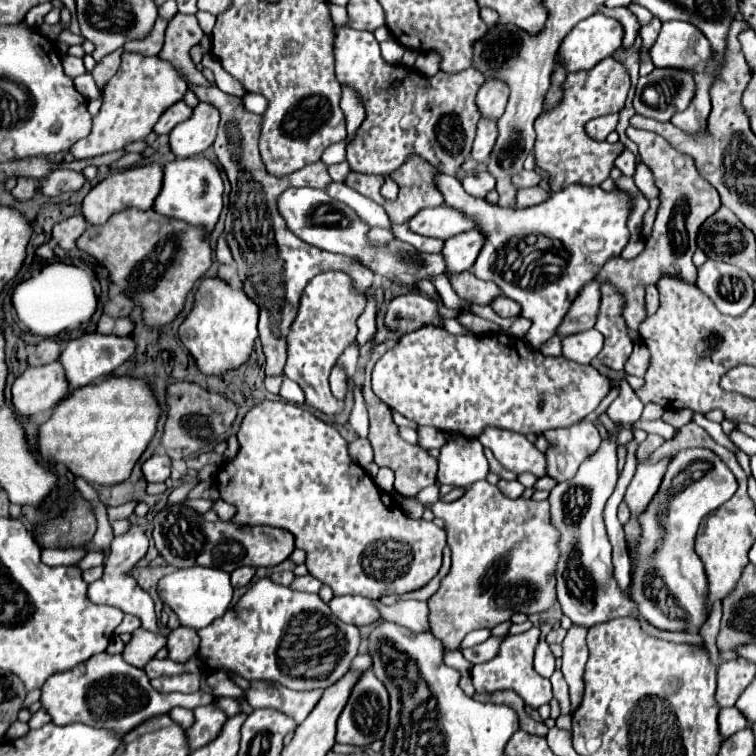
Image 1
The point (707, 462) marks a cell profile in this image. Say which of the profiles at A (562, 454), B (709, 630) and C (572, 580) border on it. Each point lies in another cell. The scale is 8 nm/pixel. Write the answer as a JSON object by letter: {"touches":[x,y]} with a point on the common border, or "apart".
{"A":"apart","B":{"touches":[704,622]},"C":{"touches":[634,602]}}

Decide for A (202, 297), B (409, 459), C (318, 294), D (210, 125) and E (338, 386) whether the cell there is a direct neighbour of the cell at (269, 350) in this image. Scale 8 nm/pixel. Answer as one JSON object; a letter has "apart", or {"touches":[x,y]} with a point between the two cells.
{"A":{"touches":[256,305]},"B":"apart","C":{"touches":[299,299]},"D":{"touches":[219,117]},"E":"apart"}

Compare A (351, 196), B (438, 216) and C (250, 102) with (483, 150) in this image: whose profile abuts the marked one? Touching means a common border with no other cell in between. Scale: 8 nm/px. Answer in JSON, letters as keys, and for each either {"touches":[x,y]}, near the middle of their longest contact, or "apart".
{"A":"apart","B":"apart","C":"apart"}

